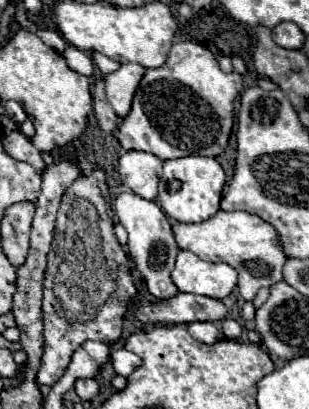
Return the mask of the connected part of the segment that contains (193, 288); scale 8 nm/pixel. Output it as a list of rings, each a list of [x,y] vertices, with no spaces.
[[[180,250],[172,280],[180,292],[222,300],[236,288],[238,272],[234,272],[230,264],[206,262],[200,260],[194,252]]]

